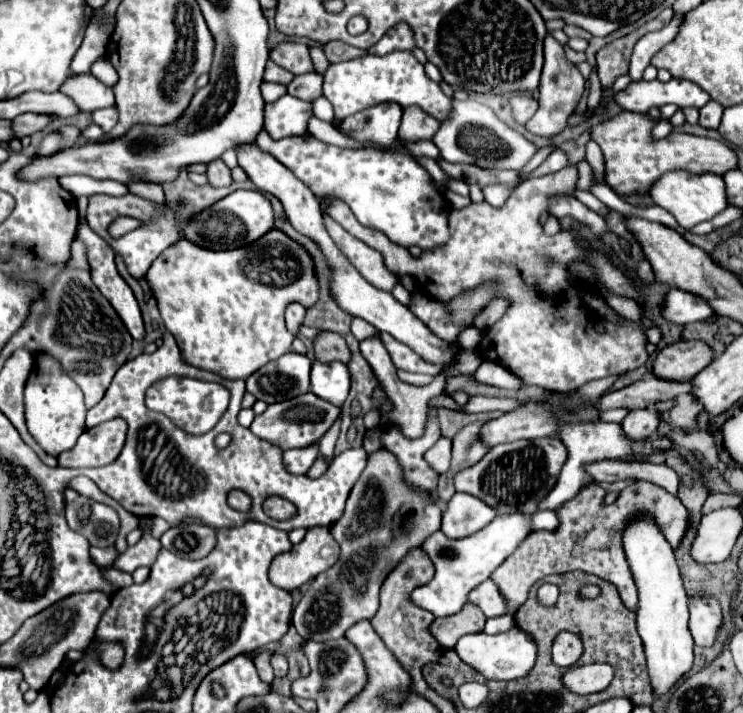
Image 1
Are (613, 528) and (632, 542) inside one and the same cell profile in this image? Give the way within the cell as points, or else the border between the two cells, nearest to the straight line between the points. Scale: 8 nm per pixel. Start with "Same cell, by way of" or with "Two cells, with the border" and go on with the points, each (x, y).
Two cells, with the border (631, 570), (623, 548), (623, 534), (625, 528), (627, 528), (627, 526), (630, 524), (630, 521), (636, 515), (642, 515)

